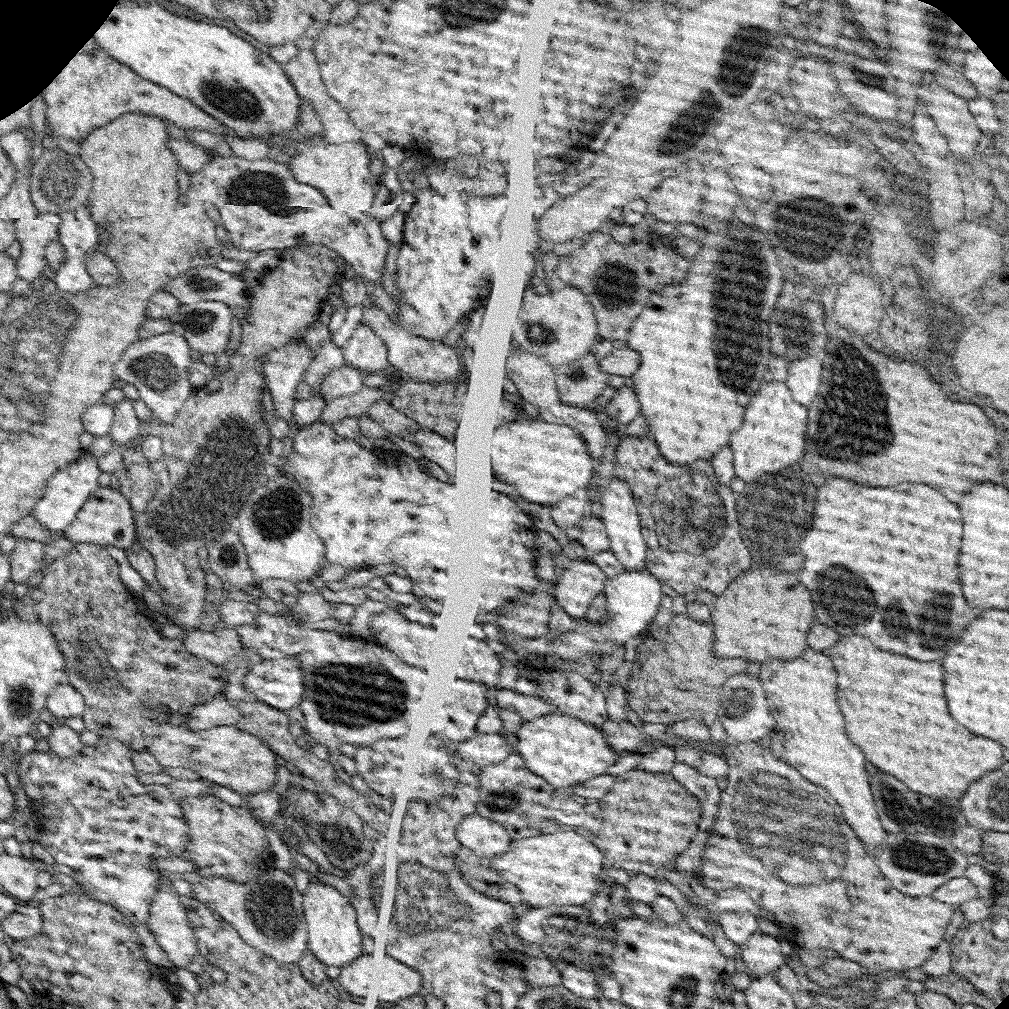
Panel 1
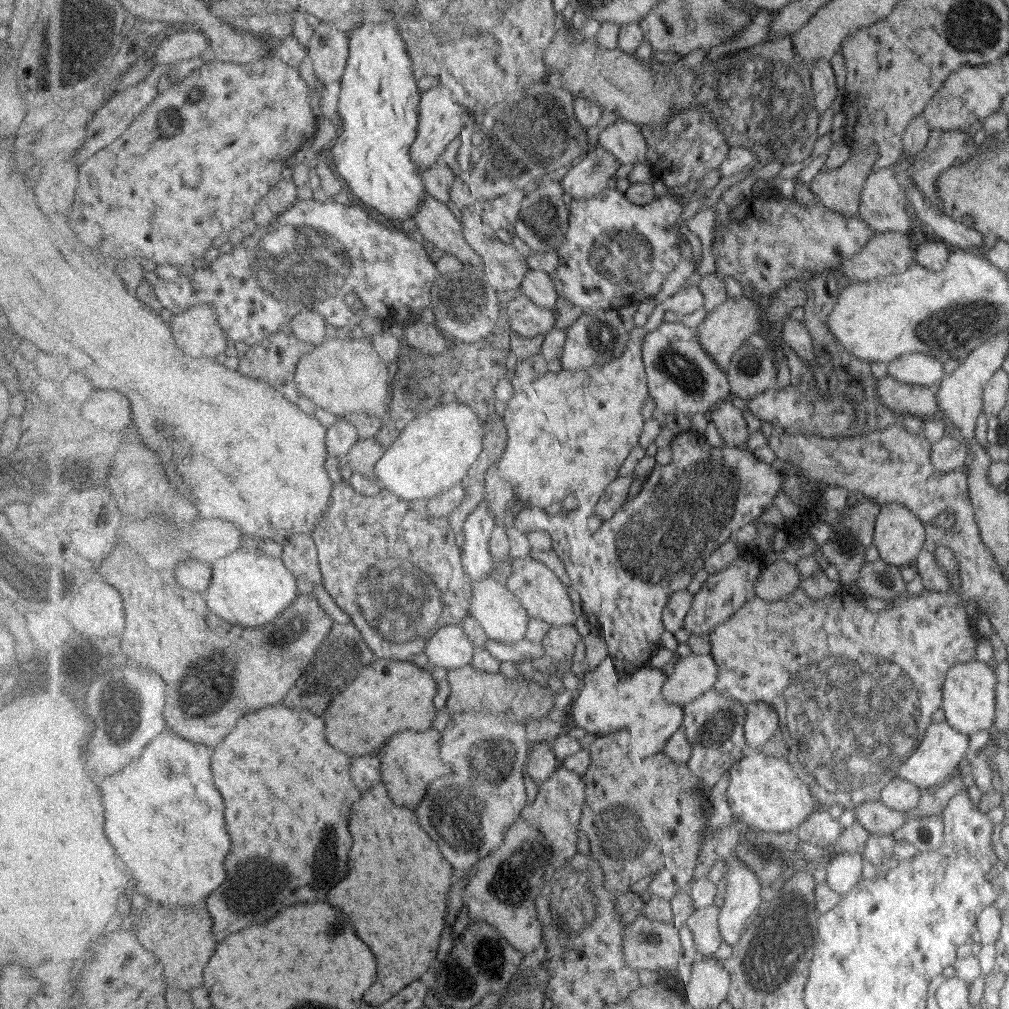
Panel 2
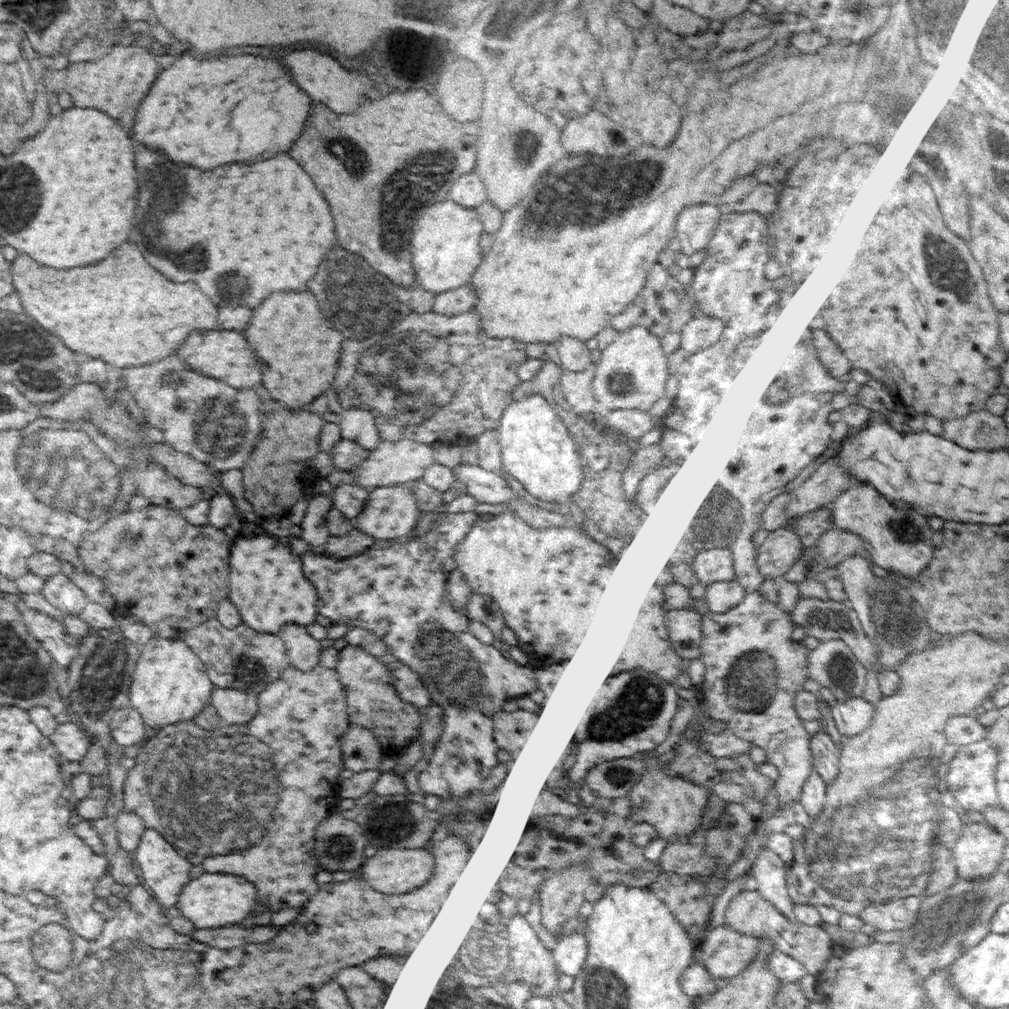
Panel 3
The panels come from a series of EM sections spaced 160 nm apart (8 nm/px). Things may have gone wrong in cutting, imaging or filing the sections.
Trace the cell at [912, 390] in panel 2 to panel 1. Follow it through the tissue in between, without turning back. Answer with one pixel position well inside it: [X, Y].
[185, 500]

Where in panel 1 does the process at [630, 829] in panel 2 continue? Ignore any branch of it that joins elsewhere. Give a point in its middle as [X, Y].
[652, 818]

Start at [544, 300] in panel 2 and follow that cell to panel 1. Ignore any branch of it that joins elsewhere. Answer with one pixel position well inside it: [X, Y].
[346, 381]

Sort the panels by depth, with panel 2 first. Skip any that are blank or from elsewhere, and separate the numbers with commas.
2, 3, 1

